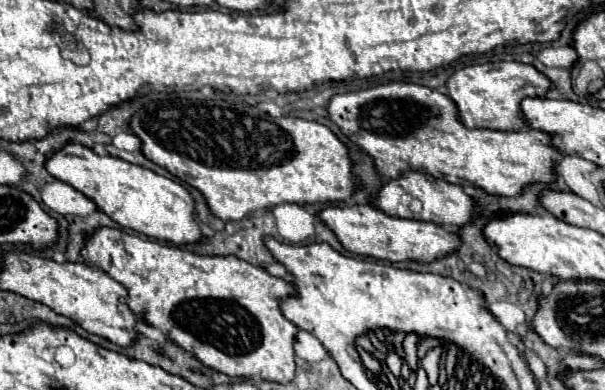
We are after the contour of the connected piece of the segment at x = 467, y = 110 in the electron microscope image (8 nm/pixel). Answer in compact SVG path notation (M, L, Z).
M488 62L488 64L476 64L456 70L446 80L446 96L456 104L458 120L466 128L492 128L492 130L520 130L524 126L522 114L520 114L520 100L526 96L544 96L552 86L548 86L548 78L544 74L536 74L532 66L524 66L522 62Z

